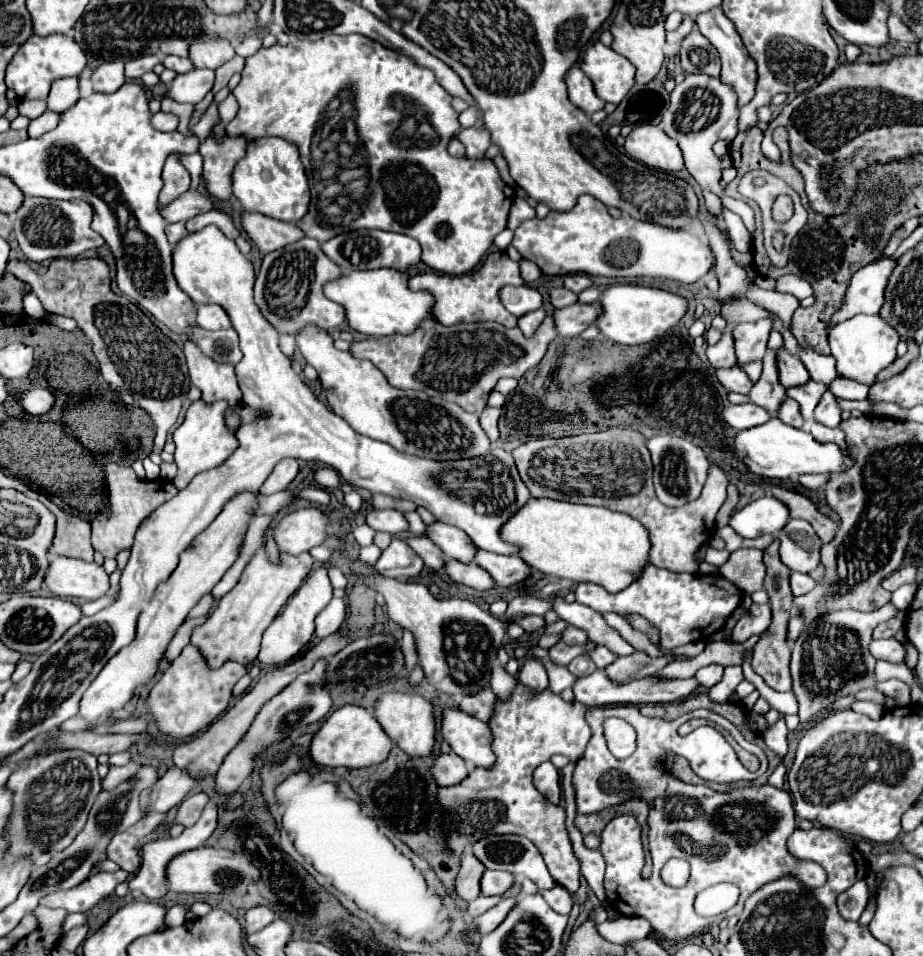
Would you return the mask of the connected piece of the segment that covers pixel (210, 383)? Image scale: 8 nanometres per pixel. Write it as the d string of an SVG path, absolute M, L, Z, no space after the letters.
M192 340L184 342L184 354L186 354L188 370L190 370L190 380L196 388L202 390L202 400L206 400L208 404L212 404L214 400L228 400L230 404L228 424L232 428L238 428L240 418L236 416L234 406L240 404L242 392L236 382L234 366L218 364L206 358L206 354L202 354L202 350Z

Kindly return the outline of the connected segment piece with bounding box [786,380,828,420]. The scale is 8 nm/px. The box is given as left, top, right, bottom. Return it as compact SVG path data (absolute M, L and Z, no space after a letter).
M810 380L810 382L804 384L804 386L790 388L786 394L800 404L802 418L804 418L804 420L812 420L812 418L814 418L814 408L816 408L816 404L820 402L820 398L822 398L822 394L824 394L826 390L828 390L826 384Z

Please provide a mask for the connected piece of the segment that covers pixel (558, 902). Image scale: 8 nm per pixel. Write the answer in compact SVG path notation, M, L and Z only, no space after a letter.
M556 884L554 888L544 890L542 896L544 896L544 900L546 900L558 914L570 914L570 910L572 910L572 896L570 896L570 892L568 892L566 888L562 888L562 886Z

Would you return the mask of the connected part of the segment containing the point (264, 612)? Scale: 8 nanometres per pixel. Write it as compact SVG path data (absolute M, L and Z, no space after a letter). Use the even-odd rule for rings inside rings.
M260 548L244 568L240 582L216 602L216 608L210 612L208 620L192 632L192 644L202 652L202 656L206 656L208 668L220 668L226 660L236 660L242 664L254 662L260 652L262 632L294 594L294 590L298 590L312 566L314 560L308 552L302 552L300 556L280 552L278 562L274 564L268 560L266 550Z

